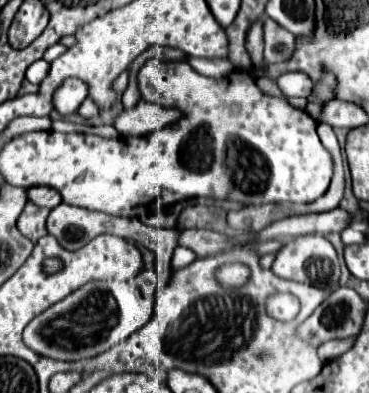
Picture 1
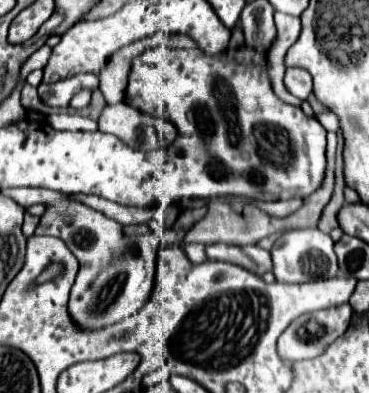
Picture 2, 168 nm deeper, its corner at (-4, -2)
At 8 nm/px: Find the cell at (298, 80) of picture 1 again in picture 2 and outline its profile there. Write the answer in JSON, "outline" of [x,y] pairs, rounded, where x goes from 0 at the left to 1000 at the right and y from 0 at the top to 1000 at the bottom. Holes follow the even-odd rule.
{"outline":[[[778,176],[772,181],[772,221],[789,242],[810,252],[832,252],[848,232],[843,191],[827,176]]]}

